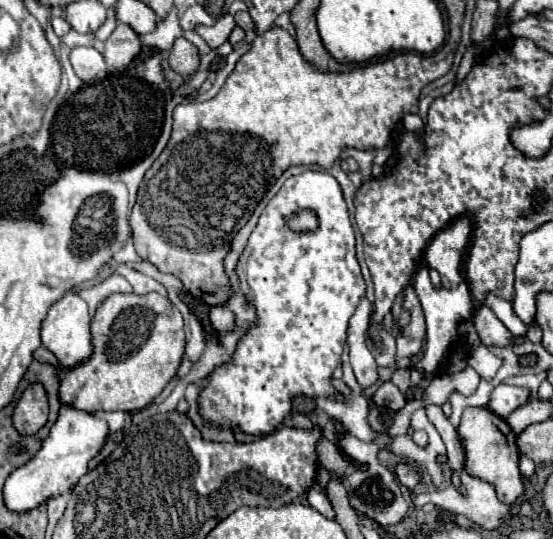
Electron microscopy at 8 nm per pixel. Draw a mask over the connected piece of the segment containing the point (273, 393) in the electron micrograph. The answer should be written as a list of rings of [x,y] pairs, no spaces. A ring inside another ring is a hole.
[[[306,171],[306,173],[300,173],[300,175],[294,175],[290,179],[286,179],[286,183],[282,185],[282,189],[274,195],[274,199],[264,207],[260,219],[258,219],[258,225],[254,227],[250,239],[248,239],[248,245],[246,249],[242,251],[240,259],[238,259],[238,265],[236,265],[236,275],[240,279],[240,287],[248,299],[248,303],[254,305],[256,309],[256,325],[246,329],[244,335],[240,337],[240,341],[236,343],[236,351],[232,355],[232,359],[220,367],[216,367],[210,375],[208,375],[208,385],[202,389],[202,393],[198,395],[198,407],[200,407],[200,415],[204,419],[206,425],[216,425],[216,427],[224,427],[224,429],[240,429],[242,433],[248,433],[248,435],[256,435],[256,437],[262,437],[262,435],[268,435],[272,433],[290,413],[292,413],[292,399],[298,397],[298,395],[306,395],[306,397],[336,397],[338,401],[346,401],[330,383],[332,379],[332,373],[334,369],[340,365],[340,355],[342,355],[342,349],[344,349],[344,343],[346,343],[346,335],[348,335],[348,321],[350,317],[354,315],[356,307],[358,307],[358,301],[366,295],[366,283],[364,283],[364,277],[360,273],[360,265],[356,261],[356,251],[354,251],[354,227],[352,227],[352,221],[350,221],[350,213],[348,213],[348,207],[346,207],[346,201],[344,201],[344,195],[342,195],[342,187],[338,185],[338,181],[328,175],[328,173],[322,173],[322,171]],[[308,215],[314,215],[316,217],[316,223],[306,223],[304,217]]]

